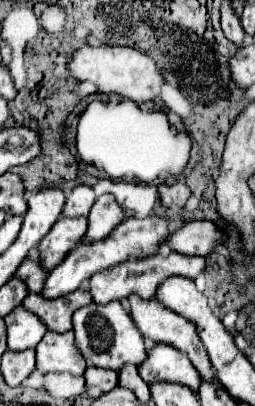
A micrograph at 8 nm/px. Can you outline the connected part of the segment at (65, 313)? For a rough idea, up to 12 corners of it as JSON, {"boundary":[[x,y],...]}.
{"boundary":[[90,292],[42,300],[28,294],[22,306],[48,330],[72,330],[74,310],[92,302]]}

